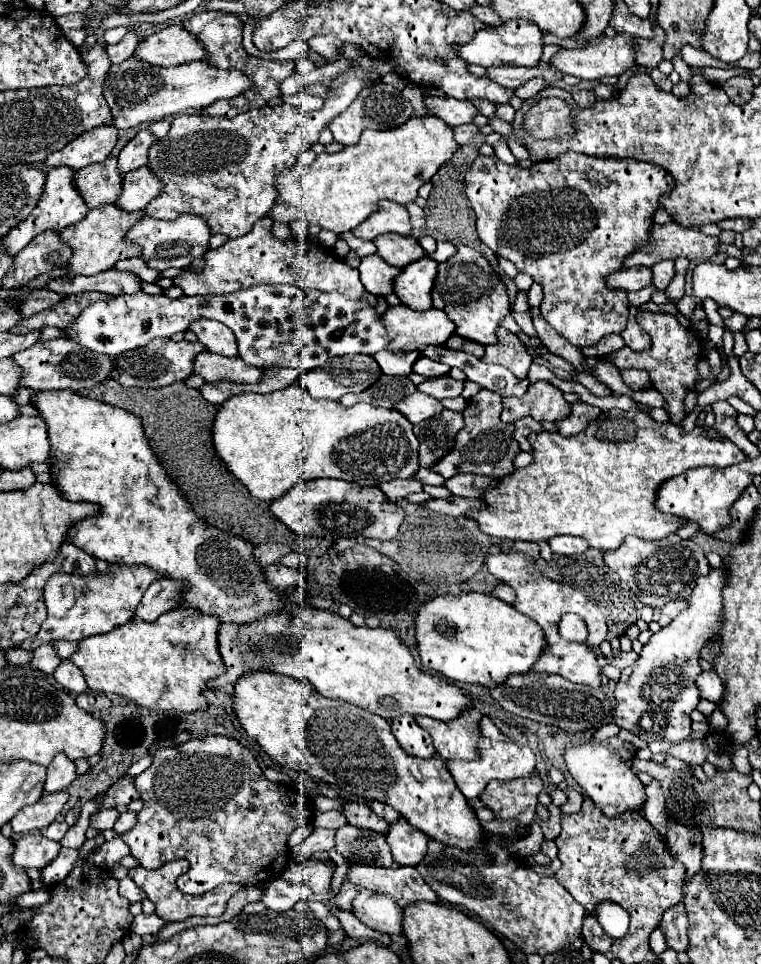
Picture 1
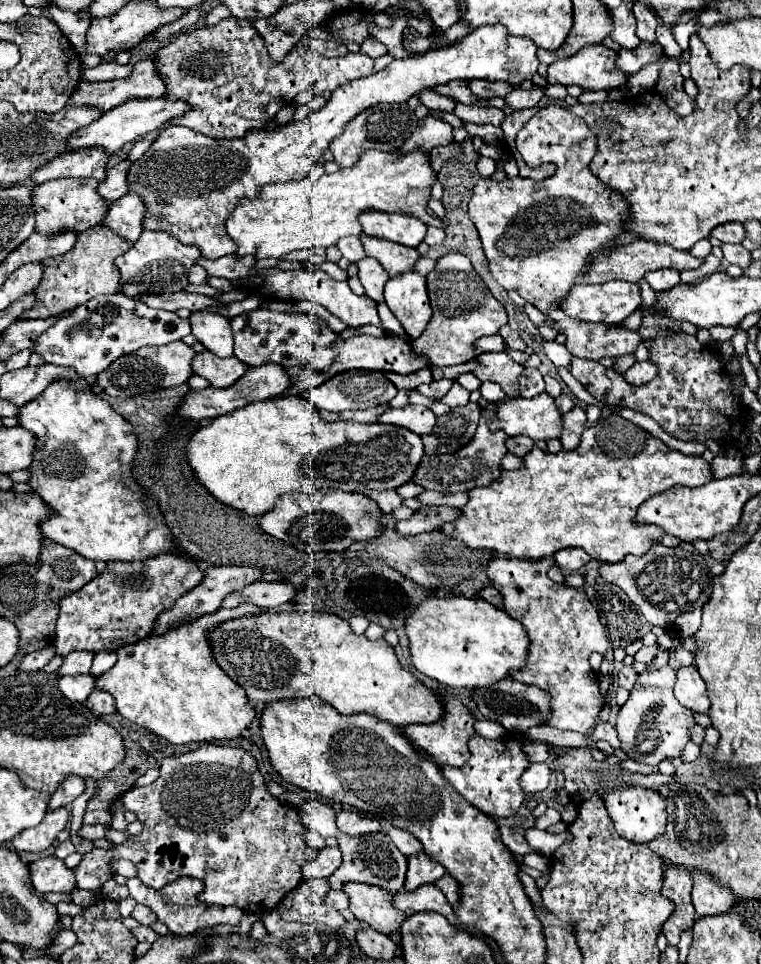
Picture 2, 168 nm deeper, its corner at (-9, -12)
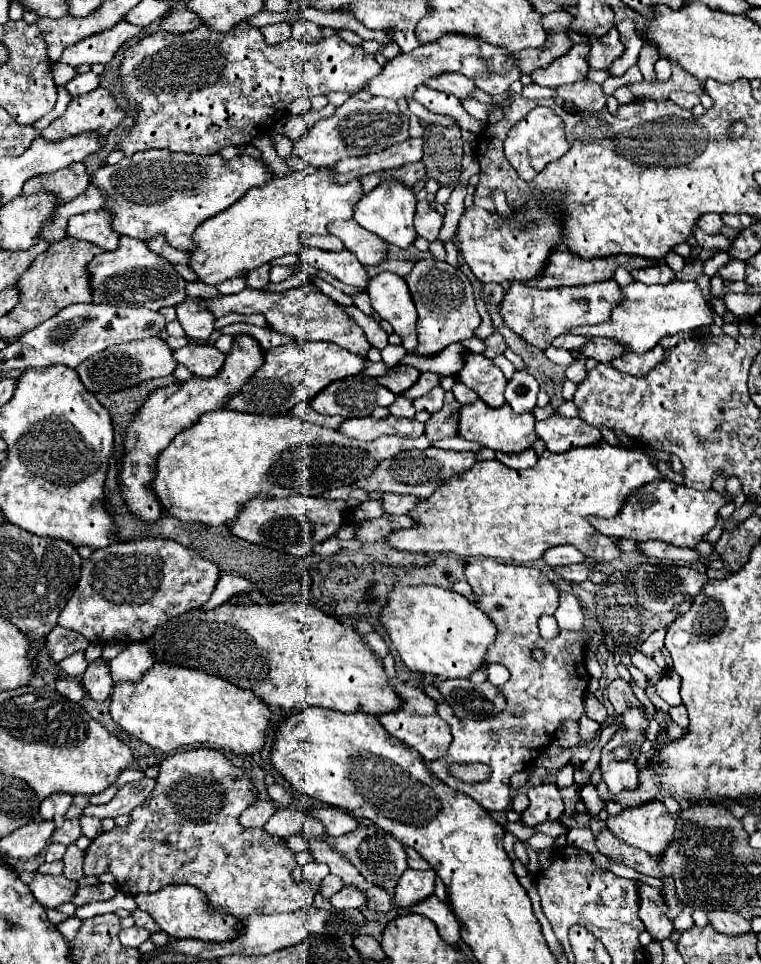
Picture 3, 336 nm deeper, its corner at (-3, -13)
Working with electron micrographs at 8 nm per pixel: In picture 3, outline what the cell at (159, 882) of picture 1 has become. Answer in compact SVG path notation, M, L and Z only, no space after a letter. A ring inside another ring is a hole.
M166 885L152 895L134 895L134 901L142 911L148 911L160 929L166 931L172 939L228 941L232 935L238 935L238 919L210 909L204 893L200 893L200 889L194 885Z

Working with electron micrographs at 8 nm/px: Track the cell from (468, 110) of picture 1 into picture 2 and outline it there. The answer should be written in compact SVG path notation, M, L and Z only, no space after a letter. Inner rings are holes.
M428 116L420 120L420 126L416 128L416 132L406 140L402 148L398 148L398 154L406 154L412 150L430 152L432 148L450 144L450 142L452 142L452 126L434 116Z

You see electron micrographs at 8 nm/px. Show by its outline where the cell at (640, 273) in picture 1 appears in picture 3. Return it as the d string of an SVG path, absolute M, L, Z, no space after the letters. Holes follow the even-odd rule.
M602 281L596 285L584 287L558 287L558 289L536 289L528 285L510 285L508 293L502 301L502 317L506 327L518 333L524 341L536 345L538 349L550 347L550 343L580 325L598 325L608 321L612 309L624 303L624 295L620 285L612 281Z

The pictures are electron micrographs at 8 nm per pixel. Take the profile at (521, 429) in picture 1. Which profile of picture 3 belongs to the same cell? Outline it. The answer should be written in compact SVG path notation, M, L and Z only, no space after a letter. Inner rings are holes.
M526 449L524 453L496 453L496 459L512 469L528 469L536 465L538 455L534 453L534 449Z

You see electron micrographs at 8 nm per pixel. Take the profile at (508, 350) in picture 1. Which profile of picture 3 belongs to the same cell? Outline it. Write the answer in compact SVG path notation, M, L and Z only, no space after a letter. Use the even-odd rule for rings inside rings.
M476 353L466 355L466 363L458 377L464 385L474 389L490 407L502 407L506 403L504 399L506 377L494 365L492 359Z

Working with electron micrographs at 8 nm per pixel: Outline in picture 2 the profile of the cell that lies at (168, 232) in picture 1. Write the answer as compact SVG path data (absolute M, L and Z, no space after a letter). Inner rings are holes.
M144 230L140 238L132 244L132 248L118 256L114 264L120 270L120 292L126 296L140 294L162 294L162 292L180 292L184 290L184 276L200 258L200 250L196 246L184 246L180 240L168 236L166 232Z

